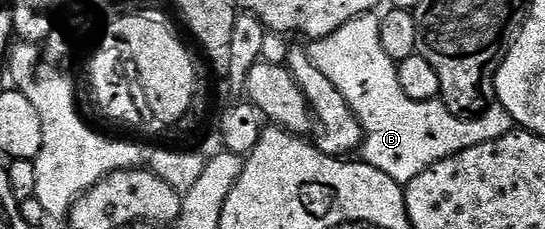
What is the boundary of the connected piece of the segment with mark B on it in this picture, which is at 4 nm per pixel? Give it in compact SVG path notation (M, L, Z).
M360 16L327 34L322 40L314 40L307 51L311 62L319 66L324 76L343 94L347 106L359 118L365 138L361 141L359 156L364 163L375 166L387 174L396 184L411 183L423 170L435 166L435 162L459 154L471 146L497 140L514 129L507 110L490 106L486 112L472 118L453 116L440 99L412 100L403 94L399 86L397 64L387 58L383 42L379 38L381 16Z

